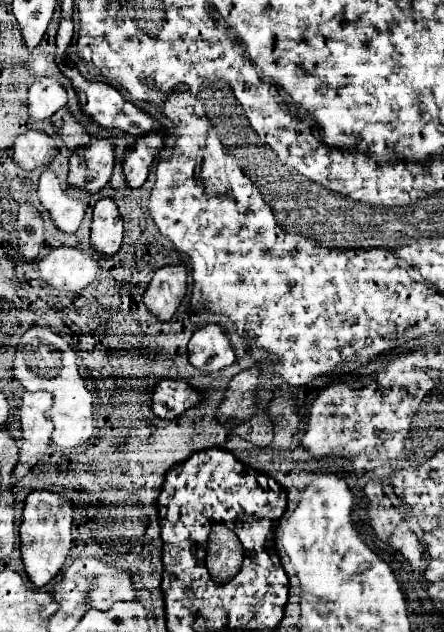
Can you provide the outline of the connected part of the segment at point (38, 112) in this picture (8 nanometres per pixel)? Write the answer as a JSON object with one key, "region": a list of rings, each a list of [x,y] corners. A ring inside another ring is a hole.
{"region":[[[42,77],[28,89],[28,111],[36,121],[52,117],[66,105],[66,89],[54,77]]]}

